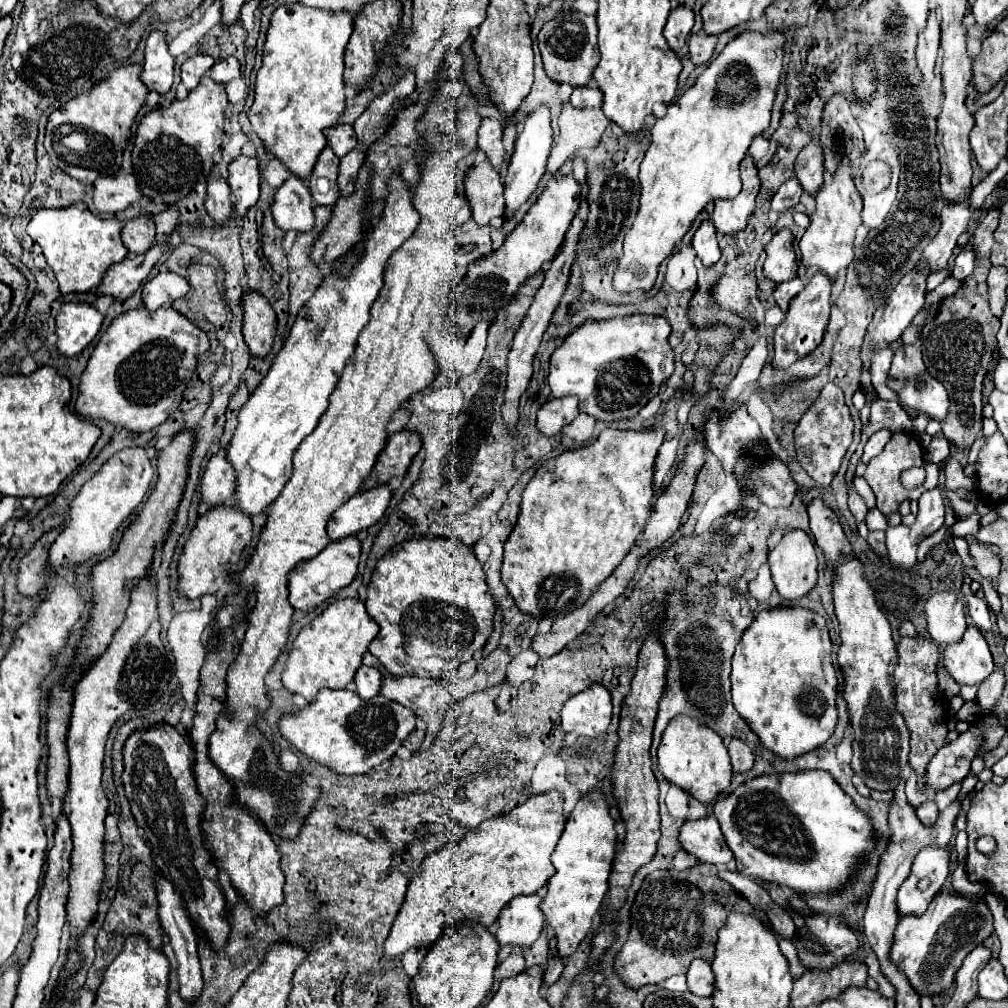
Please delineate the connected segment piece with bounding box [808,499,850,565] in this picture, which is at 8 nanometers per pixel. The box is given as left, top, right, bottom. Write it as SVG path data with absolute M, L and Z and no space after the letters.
M812 499L808 505L808 515L816 545L824 551L832 565L838 565L842 561L842 553L850 553L850 543L838 523L836 513L822 499Z

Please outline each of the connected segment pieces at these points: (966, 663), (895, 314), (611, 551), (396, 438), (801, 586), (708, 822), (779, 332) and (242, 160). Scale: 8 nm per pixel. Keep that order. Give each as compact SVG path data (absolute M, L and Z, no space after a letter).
M968 625L960 643L944 649L944 667L958 685L980 685L992 671L992 653L976 625Z
M910 271L906 277L902 277L902 281L898 283L898 287L894 289L894 293L886 299L886 303L882 307L876 309L872 323L866 329L866 337L864 337L864 345L862 345L862 375L860 375L860 389L868 395L868 397L876 397L874 385L870 381L870 363L874 353L882 351L882 349L890 349L892 343L896 343L902 335L902 331L912 323L912 319L916 317L916 313L922 309L924 305L924 295L926 295L926 275L928 271Z
M652 427L652 429L644 429L644 431L620 431L620 429L604 429L600 433L600 437L580 449L570 449L564 451L562 455L554 457L554 459L546 459L536 475L530 479L530 483L526 485L524 493L522 493L522 505L520 505L520 515L516 521L514 531L510 533L508 541L504 543L504 561L502 561L502 583L506 585L510 597L514 599L516 607L530 615L532 619L556 619L560 615L568 615L574 609L582 607L586 603L586 599L592 595L592 591L596 591L596 587L614 571L616 565L620 565L620 561L626 557L626 553L632 549L634 541L638 539L638 535L642 533L642 527L646 525L646 511L648 505L652 501L652 467L654 467L654 459L658 455L658 449L664 441L664 429L662 427Z
M400 431L400 433L390 435L388 443L384 445L382 453L378 455L372 475L364 481L362 489L384 485L392 477L404 477L414 455L420 451L420 447L422 447L422 441L412 431Z
M788 529L782 535L782 539L774 545L774 549L770 551L768 563L770 563L772 579L774 579L774 585L776 585L778 593L788 601L804 597L816 585L816 579L818 579L818 557L816 557L816 549L814 549L812 537L806 535L806 531L802 531L802 529Z
M796 771L780 775L760 775L740 785L736 791L714 803L714 817L686 821L680 829L680 845L702 863L726 865L732 859L738 863L742 875L760 877L778 885L786 885L796 893L826 893L844 885L856 863L872 849L870 839L874 829L870 819L854 807L852 799L826 771Z
M816 271L812 281L804 287L804 291L800 291L800 295L792 299L786 319L774 331L776 357L772 363L796 363L798 359L810 355L822 343L824 329L830 317L830 289L832 289L832 281L826 275L820 275L820 271Z
M240 155L228 165L228 185L234 195L234 215L244 217L260 197L260 161L256 155Z

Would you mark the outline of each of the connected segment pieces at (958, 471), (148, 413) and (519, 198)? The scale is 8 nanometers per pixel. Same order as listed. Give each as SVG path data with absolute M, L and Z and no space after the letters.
M950 457L950 459L944 463L944 479L946 479L946 487L948 487L950 491L956 491L956 489L960 489L960 487L966 487L966 489L974 491L974 481L964 475L962 465L960 465L954 457Z
M160 271L142 287L146 307L118 315L100 337L82 373L76 411L92 419L104 419L134 433L162 425L182 403L186 383L198 367L198 355L210 349L210 341L188 317L170 305L188 293L188 281L172 271Z
M540 107L538 111L530 113L524 119L524 125L520 129L520 137L516 141L516 149L512 153L510 159L510 167L508 167L508 175L504 181L504 197L506 197L506 211L504 211L504 221L512 219L516 215L516 211L530 199L530 195L536 191L540 177L544 175L546 169L546 161L550 155L550 143L552 143L552 127L550 127L550 113L548 109Z

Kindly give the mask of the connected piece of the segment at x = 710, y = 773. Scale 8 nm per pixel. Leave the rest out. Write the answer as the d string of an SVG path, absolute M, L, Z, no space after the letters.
M676 715L676 719L668 723L658 747L658 769L672 785L682 787L702 803L710 803L712 799L716 799L728 789L732 781L730 755L722 737L708 725L688 715Z

